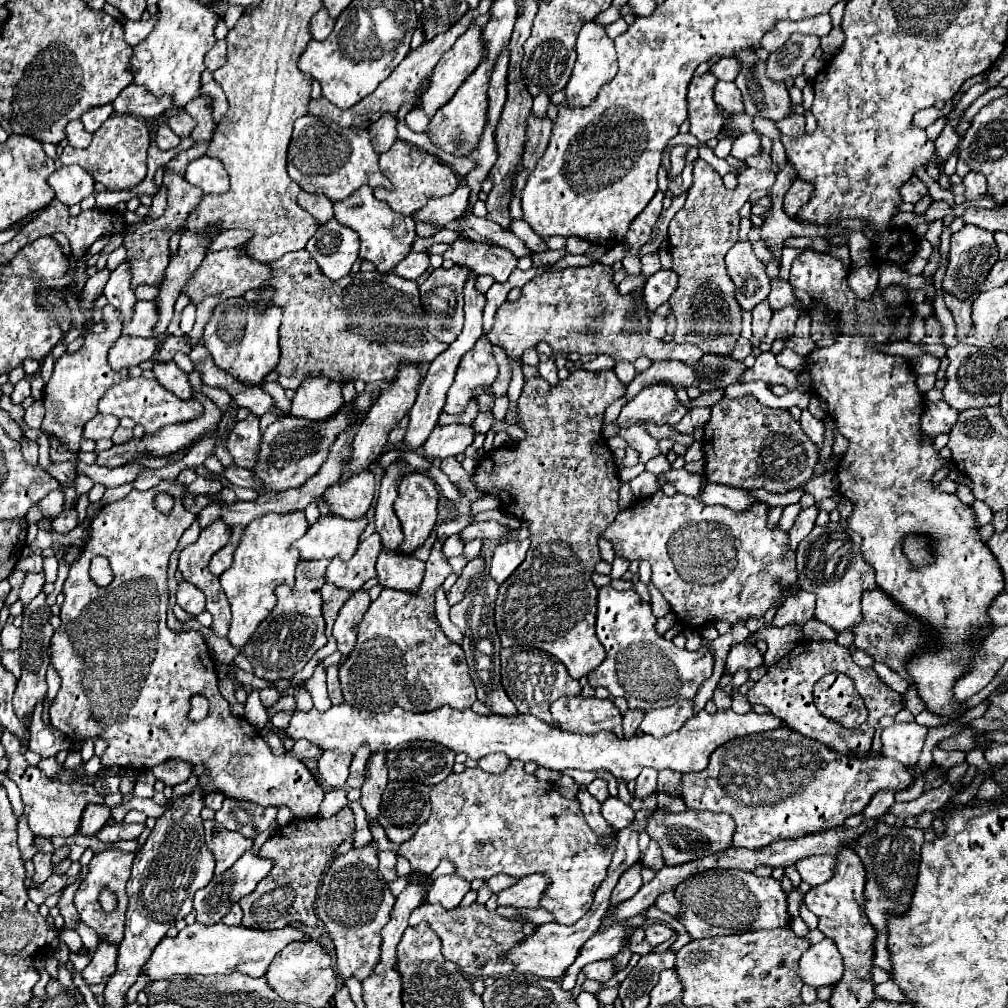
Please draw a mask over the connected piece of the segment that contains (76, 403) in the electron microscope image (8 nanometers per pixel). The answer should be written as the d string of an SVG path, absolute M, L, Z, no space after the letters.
M107 304L103 308L103 324L105 324L105 332L101 334L85 334L85 344L77 354L65 354L63 358L57 360L55 370L51 380L45 386L43 404L45 404L45 416L41 424L41 431L46 435L54 435L61 440L67 442L69 450L77 452L79 450L79 440L81 440L81 430L83 424L87 420L91 420L93 416L99 414L97 410L97 402L101 400L101 396L117 382L127 380L127 370L111 370L111 366L107 364L107 350L113 346L113 342L121 336L121 326L123 320L121 316L117 316L117 310Z

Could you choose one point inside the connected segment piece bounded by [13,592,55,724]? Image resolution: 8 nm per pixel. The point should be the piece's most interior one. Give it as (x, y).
(37, 631)

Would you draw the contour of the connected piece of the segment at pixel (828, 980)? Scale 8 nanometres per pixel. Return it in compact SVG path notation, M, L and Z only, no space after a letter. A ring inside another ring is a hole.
M823 938L819 944L813 944L799 960L799 976L805 984L825 986L841 980L843 960L837 952L833 940Z

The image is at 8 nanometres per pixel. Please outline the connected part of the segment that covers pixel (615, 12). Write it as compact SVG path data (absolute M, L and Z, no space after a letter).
M611 6L611 8L607 8L605 12L601 12L601 16L595 18L595 24L599 24L599 26L607 26L607 22L615 22L619 16L621 16L621 14L619 14L619 8Z

